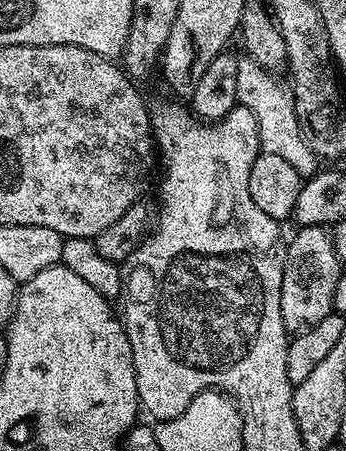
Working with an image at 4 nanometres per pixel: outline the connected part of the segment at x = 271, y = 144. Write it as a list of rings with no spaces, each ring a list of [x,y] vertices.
[[[244,58],[238,66],[238,94],[237,101],[243,107],[252,111],[258,122],[260,131],[260,146],[263,151],[270,154],[278,154],[298,170],[302,178],[316,175],[318,171],[318,157],[314,150],[306,142],[302,130],[298,126],[298,114],[294,110],[292,93],[287,87],[284,88],[275,80],[273,73],[258,66],[253,60]]]

